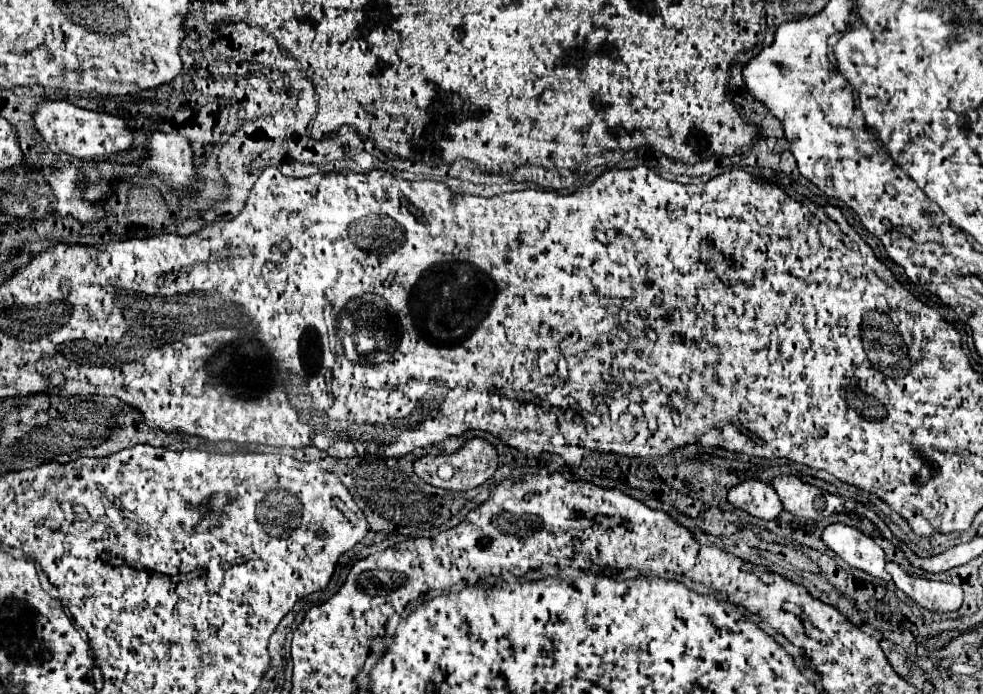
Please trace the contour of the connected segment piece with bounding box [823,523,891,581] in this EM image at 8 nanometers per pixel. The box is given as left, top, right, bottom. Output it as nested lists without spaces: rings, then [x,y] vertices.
[[[833,523],[823,531],[823,543],[833,549],[845,563],[855,569],[861,569],[877,579],[891,581],[891,575],[885,571],[885,553],[875,543],[873,537],[865,535],[853,525]]]

